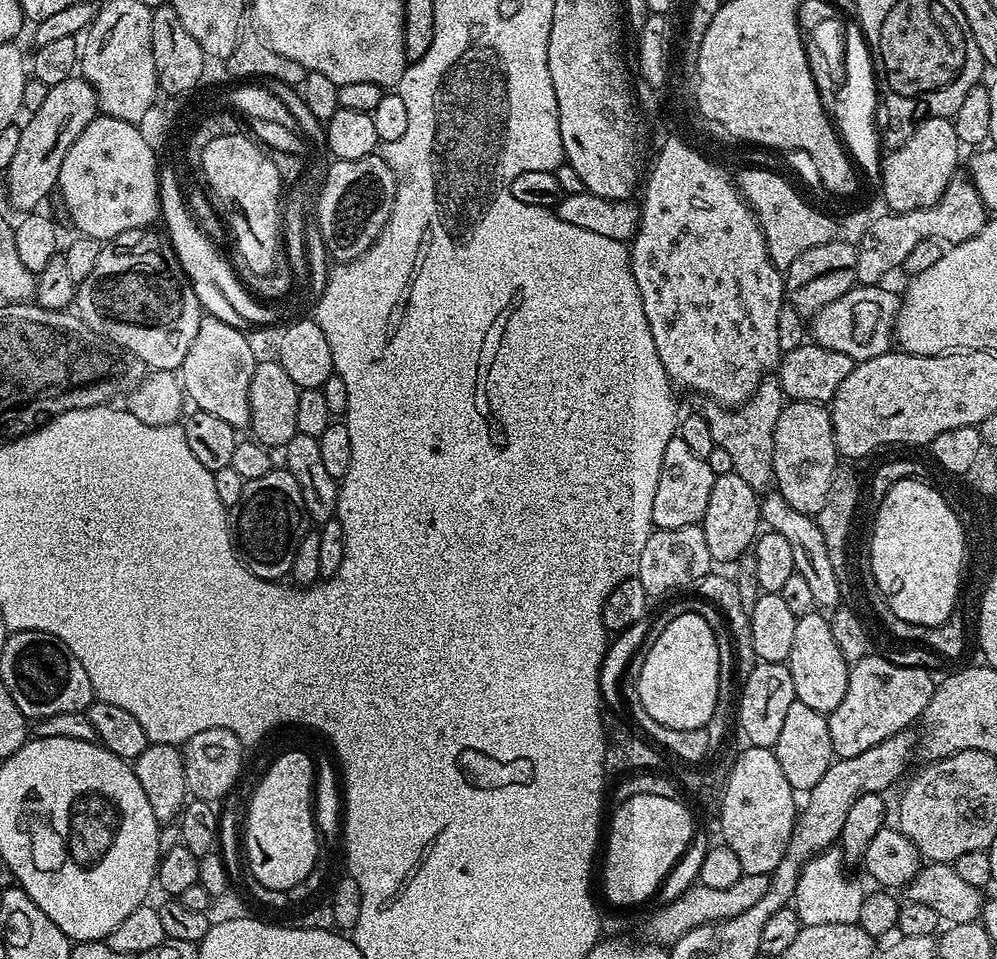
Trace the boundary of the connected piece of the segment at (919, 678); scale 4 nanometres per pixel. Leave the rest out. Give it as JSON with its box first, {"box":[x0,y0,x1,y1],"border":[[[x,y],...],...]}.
{"box":[827,654,937,758],"border":[[[869,654],[863,656],[857,664],[851,665],[848,670],[846,694],[842,702],[833,712],[827,713],[830,726],[830,742],[833,753],[839,758],[854,758],[854,754],[862,754],[862,750],[870,750],[870,746],[878,746],[886,738],[913,727],[912,723],[923,717],[926,706],[934,694],[937,681],[924,668],[911,668],[908,664],[895,664],[884,656]]]}

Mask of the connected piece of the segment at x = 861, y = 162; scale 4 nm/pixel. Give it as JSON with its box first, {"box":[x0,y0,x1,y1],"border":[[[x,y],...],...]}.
{"box":[835,20,882,178],"border":[[[854,20],[847,21],[843,25],[844,62],[848,65],[848,78],[850,86],[846,86],[844,102],[838,106],[838,118],[840,122],[835,126],[837,135],[845,147],[852,162],[859,168],[859,171],[872,178],[879,177],[882,163],[882,151],[880,152],[880,138],[878,136],[878,107],[879,92],[876,89],[876,73],[869,54],[868,43],[859,23]]]}

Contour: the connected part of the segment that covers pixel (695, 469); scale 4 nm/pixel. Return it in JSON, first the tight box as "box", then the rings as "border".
{"box":[652,435,716,530],"border":[[[680,435],[673,436],[662,450],[662,470],[658,474],[658,490],[654,490],[652,523],[656,528],[678,530],[682,526],[694,526],[703,521],[706,502],[710,502],[710,490],[714,490],[716,475],[710,470],[707,460],[698,458]]]}

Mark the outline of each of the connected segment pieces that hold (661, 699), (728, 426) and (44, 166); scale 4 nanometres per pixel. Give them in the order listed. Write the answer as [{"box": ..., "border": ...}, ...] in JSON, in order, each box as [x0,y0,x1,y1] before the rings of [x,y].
[{"box":[634,611,722,730],"border":[[[677,611],[672,621],[658,634],[654,646],[646,649],[646,662],[638,665],[640,677],[634,680],[642,706],[654,722],[674,730],[698,730],[711,725],[716,703],[722,689],[719,686],[719,654],[714,630],[696,612]]]},{"box":[703,383,786,489],"border":[[[779,383],[760,384],[748,401],[735,410],[723,404],[717,404],[715,400],[705,399],[703,403],[704,420],[710,426],[710,434],[716,446],[726,450],[726,454],[730,454],[732,471],[745,482],[750,482],[752,488],[767,489],[773,483],[774,426],[786,403],[784,391],[780,389]]]},{"box":[6,74,97,214],"border":[[[73,74],[49,87],[42,106],[27,117],[28,121],[23,121],[18,138],[18,151],[6,169],[8,200],[20,214],[39,209],[47,196],[58,188],[62,158],[66,158],[66,150],[74,146],[78,134],[82,134],[82,130],[86,130],[86,126],[90,126],[90,122],[97,115],[96,91],[83,76]]]}]

